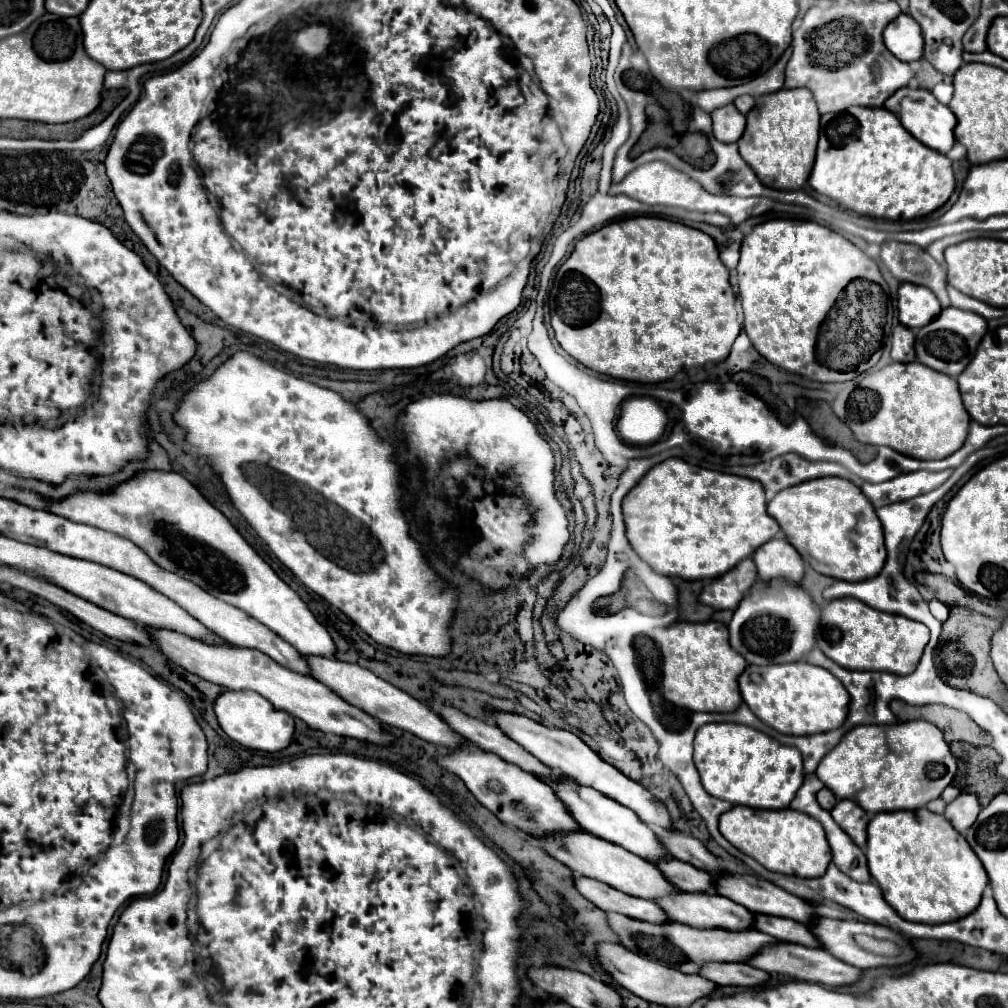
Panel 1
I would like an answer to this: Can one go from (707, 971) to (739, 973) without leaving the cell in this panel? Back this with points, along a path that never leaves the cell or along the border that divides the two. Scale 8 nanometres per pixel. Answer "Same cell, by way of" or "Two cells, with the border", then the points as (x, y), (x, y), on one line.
Same cell, by way of (723, 975)

